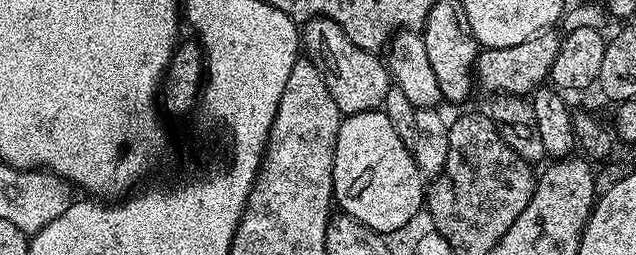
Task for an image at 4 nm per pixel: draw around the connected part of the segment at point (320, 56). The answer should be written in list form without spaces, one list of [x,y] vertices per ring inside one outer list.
[[[317,17],[307,20],[302,27],[302,47],[326,78],[330,95],[343,116],[383,106],[386,93],[392,86],[387,64],[375,52],[361,49],[350,41],[333,19]]]

